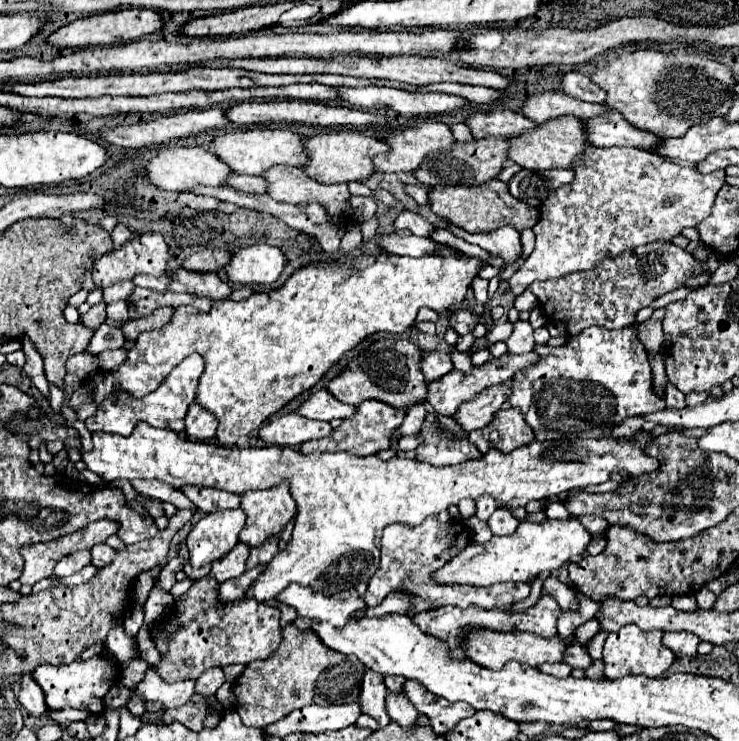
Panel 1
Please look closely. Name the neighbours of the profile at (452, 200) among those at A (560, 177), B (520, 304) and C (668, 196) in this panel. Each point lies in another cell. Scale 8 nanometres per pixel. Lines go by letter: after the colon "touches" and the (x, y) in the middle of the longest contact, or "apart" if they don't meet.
A: touches (519, 198)
B: apart
C: touches (539, 217)

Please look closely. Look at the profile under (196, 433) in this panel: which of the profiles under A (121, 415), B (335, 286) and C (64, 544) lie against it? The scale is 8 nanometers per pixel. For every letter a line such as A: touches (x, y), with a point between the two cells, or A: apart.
A: touches (185, 416)
B: touches (212, 414)
C: apart

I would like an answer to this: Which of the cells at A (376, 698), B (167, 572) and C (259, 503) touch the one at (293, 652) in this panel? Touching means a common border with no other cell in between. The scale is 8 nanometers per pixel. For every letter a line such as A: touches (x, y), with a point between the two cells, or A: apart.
A: touches (361, 685)
B: apart
C: apart

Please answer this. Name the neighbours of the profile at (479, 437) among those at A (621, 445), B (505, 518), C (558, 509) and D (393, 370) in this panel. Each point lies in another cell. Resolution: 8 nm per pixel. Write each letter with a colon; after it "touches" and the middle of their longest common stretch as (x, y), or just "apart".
A: touches (510, 451)
B: apart
C: apart
D: apart

